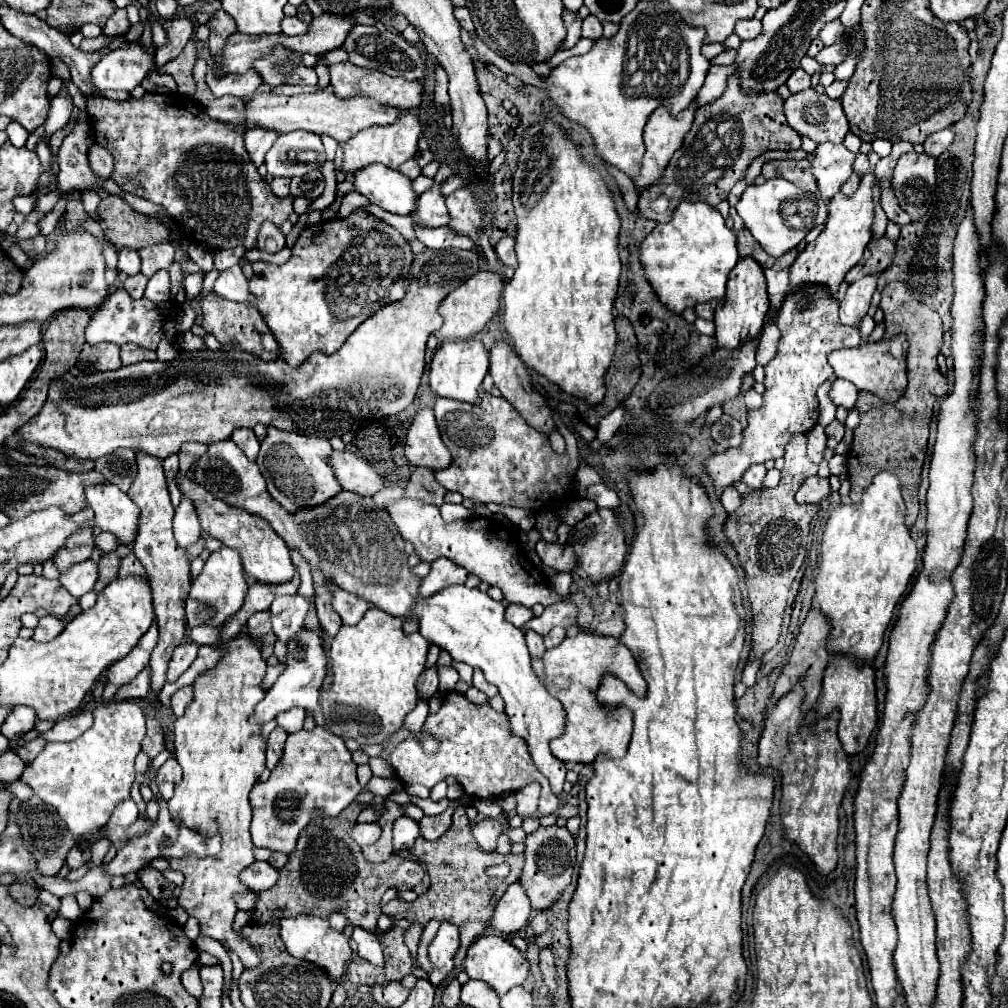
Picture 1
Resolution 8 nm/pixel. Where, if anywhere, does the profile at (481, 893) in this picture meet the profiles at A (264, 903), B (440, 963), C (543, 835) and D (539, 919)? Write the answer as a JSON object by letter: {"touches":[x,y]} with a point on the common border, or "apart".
{"A":{"touches":[420,864]},"B":{"touches":[458,937]},"C":{"touches":[523,867]},"D":"apart"}

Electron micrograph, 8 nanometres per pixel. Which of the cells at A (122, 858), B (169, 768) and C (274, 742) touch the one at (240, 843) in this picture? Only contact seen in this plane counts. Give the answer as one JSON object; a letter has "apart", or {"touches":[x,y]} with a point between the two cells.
{"A":{"touches":[196,829]},"B":{"touches":[180,769]},"C":{"touches":[265,752]}}

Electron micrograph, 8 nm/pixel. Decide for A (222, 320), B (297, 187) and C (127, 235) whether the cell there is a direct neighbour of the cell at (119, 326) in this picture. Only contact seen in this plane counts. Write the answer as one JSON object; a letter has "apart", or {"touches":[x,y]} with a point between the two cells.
{"A":"apart","B":"apart","C":"apart"}

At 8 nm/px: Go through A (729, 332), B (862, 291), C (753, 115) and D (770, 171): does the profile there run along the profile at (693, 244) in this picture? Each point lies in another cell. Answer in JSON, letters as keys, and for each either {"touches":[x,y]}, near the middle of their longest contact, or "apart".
{"A":{"touches":[727,278]},"B":"apart","C":{"touches":[690,201]},"D":"apart"}

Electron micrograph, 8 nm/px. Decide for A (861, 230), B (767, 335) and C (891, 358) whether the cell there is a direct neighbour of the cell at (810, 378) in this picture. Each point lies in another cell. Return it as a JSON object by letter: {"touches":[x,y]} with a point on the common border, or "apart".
{"A":{"touches":[814,285]},"B":{"touches":[777,344]},"C":{"touches":[837,349]}}

